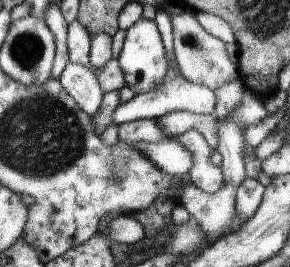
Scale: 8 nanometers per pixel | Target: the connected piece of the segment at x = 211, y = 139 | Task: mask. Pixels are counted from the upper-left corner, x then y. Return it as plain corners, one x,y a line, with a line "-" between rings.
170,112
158,118
160,126
164,126
170,136
176,138
178,134
184,134
186,128
192,128
192,130
198,130
206,138
206,142
216,150
218,138
216,138
214,120
216,118
212,114
202,116
202,114
192,114
192,112

